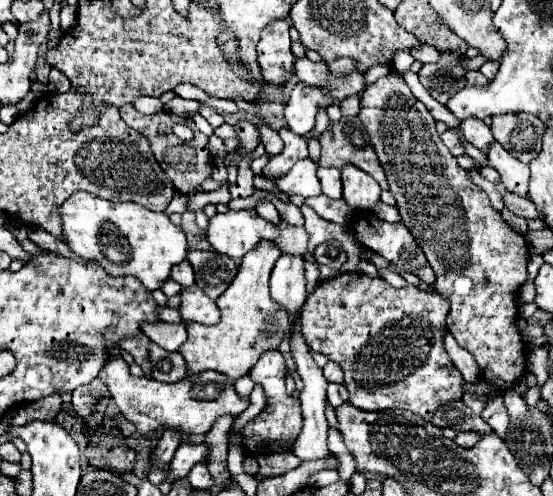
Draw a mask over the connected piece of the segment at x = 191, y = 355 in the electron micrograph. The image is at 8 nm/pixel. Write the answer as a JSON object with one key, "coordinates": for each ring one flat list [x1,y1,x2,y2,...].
{"coordinates":[[259,245,243,257,239,271,225,293,217,299,221,309,221,321,217,325,203,325,203,323,185,323,189,339,181,345,179,353,187,361,189,373,201,373,207,369,215,369,227,373,231,381,237,381,241,375,249,373,255,361,267,349,277,349,281,339,287,333,287,313,273,305,269,297,269,279,275,261,279,259,279,249,275,245]]}

